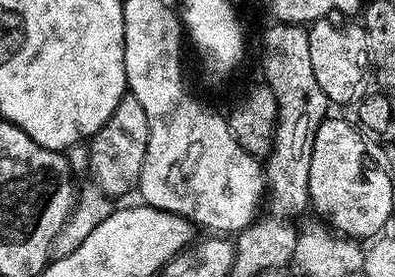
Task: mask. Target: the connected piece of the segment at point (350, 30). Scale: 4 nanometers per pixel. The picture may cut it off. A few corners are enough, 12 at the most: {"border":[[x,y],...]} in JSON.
{"border":[[310,22],[313,75],[328,102],[367,95],[362,24]]}

